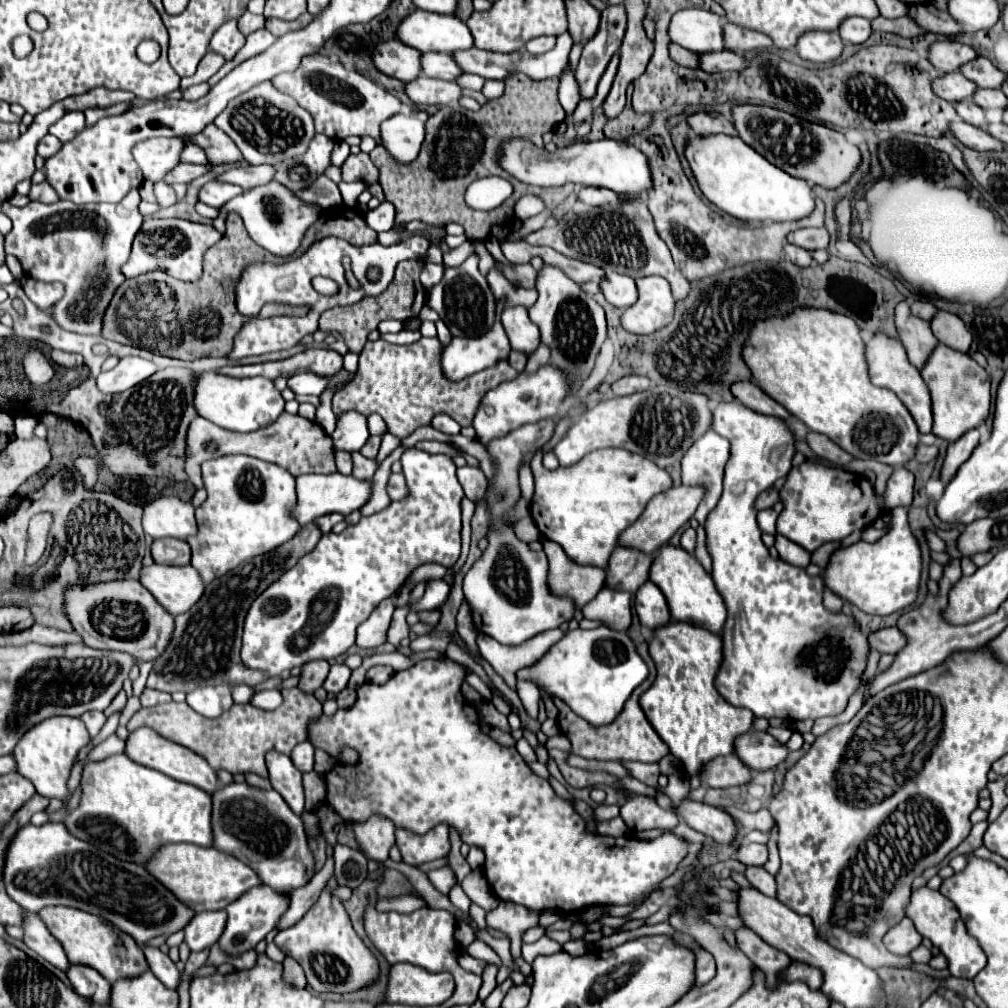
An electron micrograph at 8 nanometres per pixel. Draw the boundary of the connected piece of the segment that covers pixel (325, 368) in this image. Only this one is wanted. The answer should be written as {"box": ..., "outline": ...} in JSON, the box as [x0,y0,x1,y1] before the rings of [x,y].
{"box":[219,348,343,378],"outline":[[[309,348],[305,352],[299,352],[291,358],[277,360],[277,362],[265,362],[265,364],[253,364],[253,366],[225,366],[219,372],[225,372],[227,376],[235,378],[249,378],[249,376],[265,376],[265,378],[279,378],[279,376],[293,376],[299,372],[317,372],[321,376],[337,374],[341,370],[343,358],[341,354],[333,350],[321,350],[321,348]]]}

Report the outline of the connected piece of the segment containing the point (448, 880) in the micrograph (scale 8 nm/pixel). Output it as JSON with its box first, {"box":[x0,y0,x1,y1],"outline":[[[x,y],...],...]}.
{"box":[429,870,455,894],"outline":[[[431,870],[429,880],[443,894],[449,894],[449,890],[455,886],[455,876],[451,870]]]}

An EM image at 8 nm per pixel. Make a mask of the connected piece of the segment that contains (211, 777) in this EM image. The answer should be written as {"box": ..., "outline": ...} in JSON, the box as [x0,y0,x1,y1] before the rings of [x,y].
{"box":[125,728,221,792],"outline":[[[137,728],[135,732],[131,732],[127,736],[127,742],[125,742],[125,754],[141,764],[141,766],[147,766],[147,768],[153,768],[157,772],[163,772],[163,774],[169,774],[173,780],[179,780],[179,782],[187,782],[187,784],[193,784],[193,786],[199,786],[201,790],[205,792],[215,792],[221,784],[217,780],[217,774],[215,770],[207,764],[207,760],[199,754],[195,754],[193,750],[181,746],[181,744],[175,744],[167,738],[163,738],[159,732],[155,732],[153,728]]]}

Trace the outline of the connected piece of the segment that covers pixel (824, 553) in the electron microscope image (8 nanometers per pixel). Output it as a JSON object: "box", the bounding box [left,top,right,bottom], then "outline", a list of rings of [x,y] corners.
{"box":[811,541,841,568],"outline":[[[841,541],[829,542],[823,544],[818,550],[811,554],[811,563],[819,565],[821,568],[825,568],[830,555],[834,552],[838,546],[840,547]]]}

